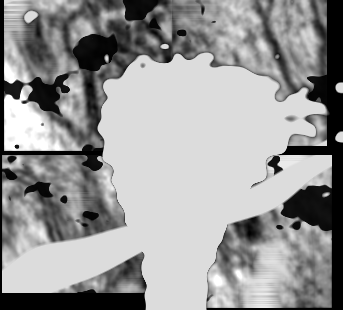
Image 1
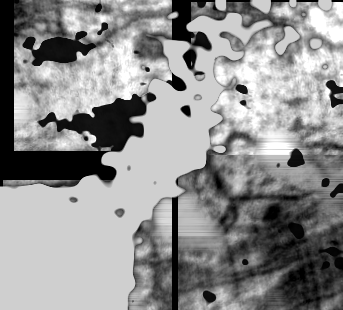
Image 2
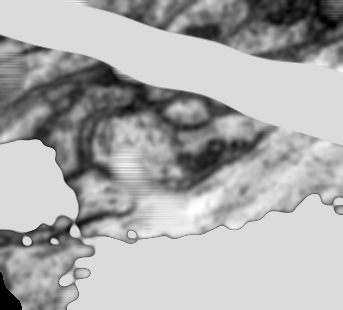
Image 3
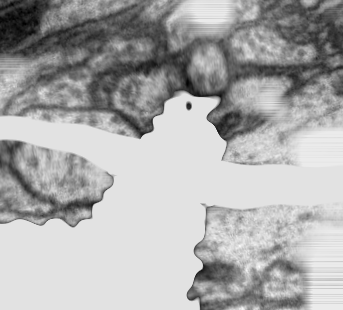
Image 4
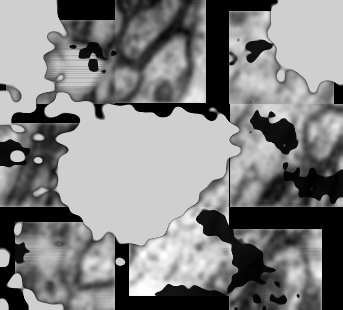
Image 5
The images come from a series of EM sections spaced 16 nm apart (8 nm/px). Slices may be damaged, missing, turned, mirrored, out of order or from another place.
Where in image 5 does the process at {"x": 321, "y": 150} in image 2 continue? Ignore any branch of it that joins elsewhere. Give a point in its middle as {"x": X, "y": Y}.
{"x": 86, "y": 303}

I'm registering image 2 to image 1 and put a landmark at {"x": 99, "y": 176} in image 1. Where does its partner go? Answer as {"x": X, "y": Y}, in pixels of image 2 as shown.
{"x": 224, "y": 289}

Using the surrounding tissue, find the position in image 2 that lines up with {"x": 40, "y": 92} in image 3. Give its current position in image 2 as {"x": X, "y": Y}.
{"x": 269, "y": 262}

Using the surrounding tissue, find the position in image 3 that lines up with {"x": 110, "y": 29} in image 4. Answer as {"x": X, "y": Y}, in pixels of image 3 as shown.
{"x": 89, "y": 80}

